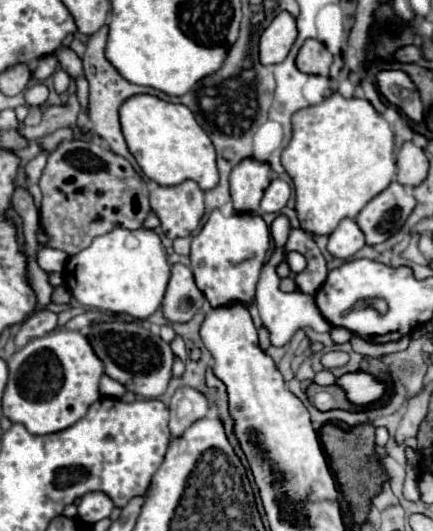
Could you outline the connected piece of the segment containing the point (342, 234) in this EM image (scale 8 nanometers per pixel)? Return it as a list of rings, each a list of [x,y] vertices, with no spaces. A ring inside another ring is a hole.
[[[343,218],[339,222],[339,226],[335,228],[335,232],[329,236],[329,244],[327,250],[331,256],[347,260],[351,258],[357,250],[361,250],[365,246],[365,238],[363,232],[357,228],[355,220]]]

